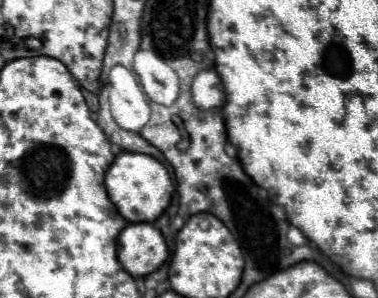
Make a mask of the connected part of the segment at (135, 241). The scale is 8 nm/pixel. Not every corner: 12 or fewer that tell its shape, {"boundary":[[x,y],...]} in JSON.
{"boundary":[[128,224],[118,236],[122,268],[144,278],[168,258],[154,224]]}

